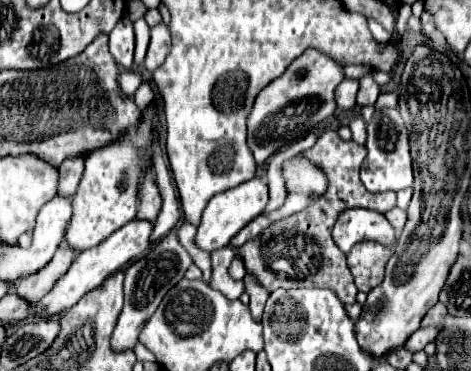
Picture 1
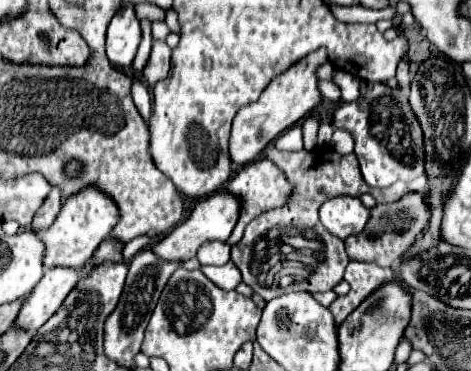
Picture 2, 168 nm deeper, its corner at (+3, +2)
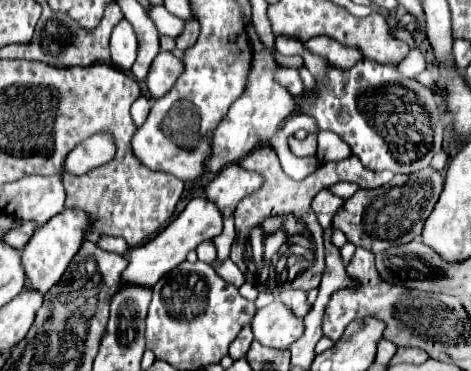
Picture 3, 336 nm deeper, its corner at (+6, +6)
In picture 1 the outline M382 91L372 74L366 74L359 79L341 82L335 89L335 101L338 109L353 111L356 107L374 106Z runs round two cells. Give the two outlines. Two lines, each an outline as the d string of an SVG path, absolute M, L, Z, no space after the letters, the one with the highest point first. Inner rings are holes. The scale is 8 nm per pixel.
M372 74L363 75L358 80L359 90L357 90L357 98L355 98L357 107L374 106L383 89L375 82Z
M346 79L339 84L338 89L335 89L335 101L338 109L344 111L353 111L357 107L357 90L359 90L359 80Z

